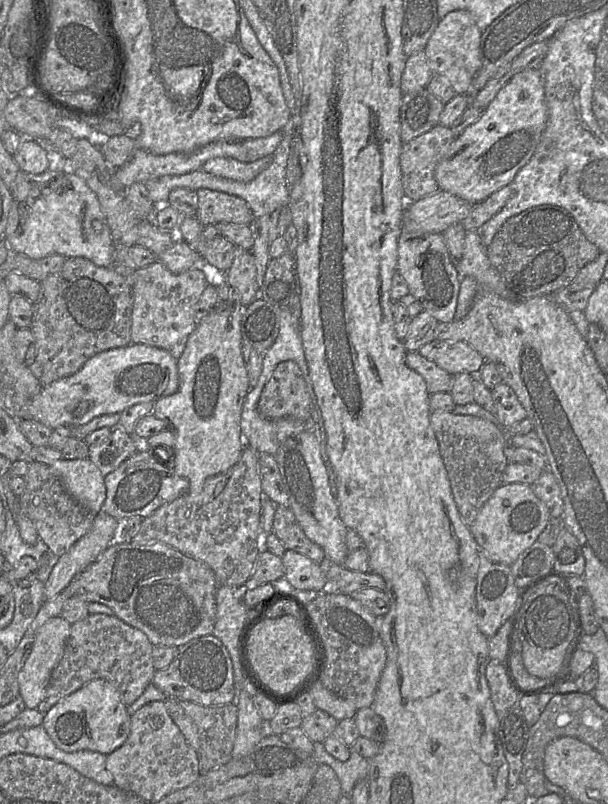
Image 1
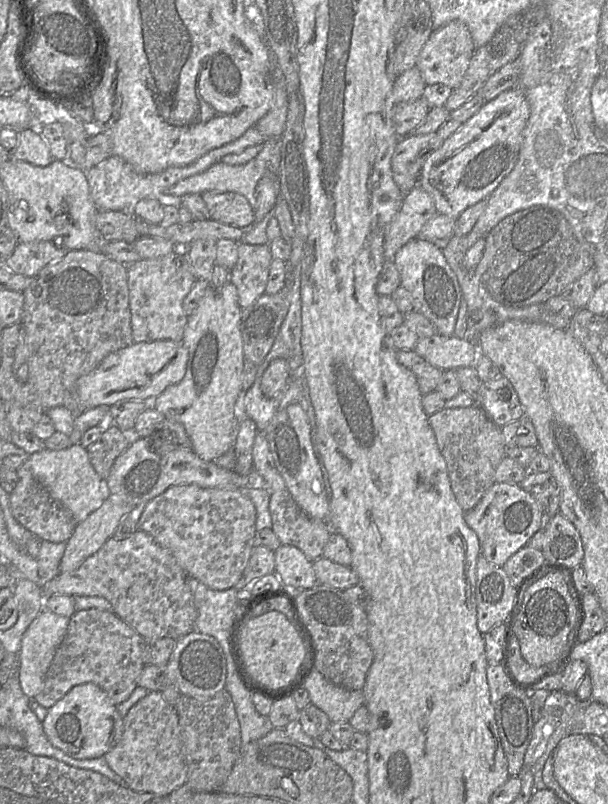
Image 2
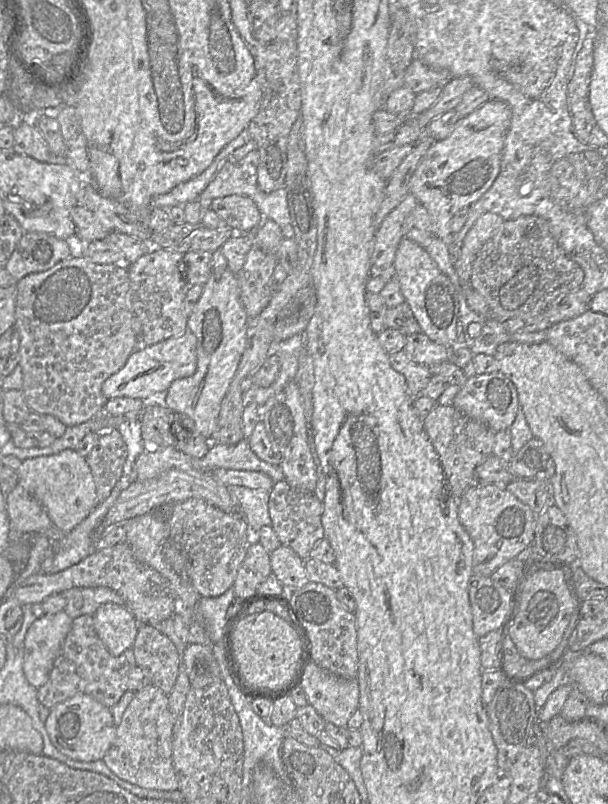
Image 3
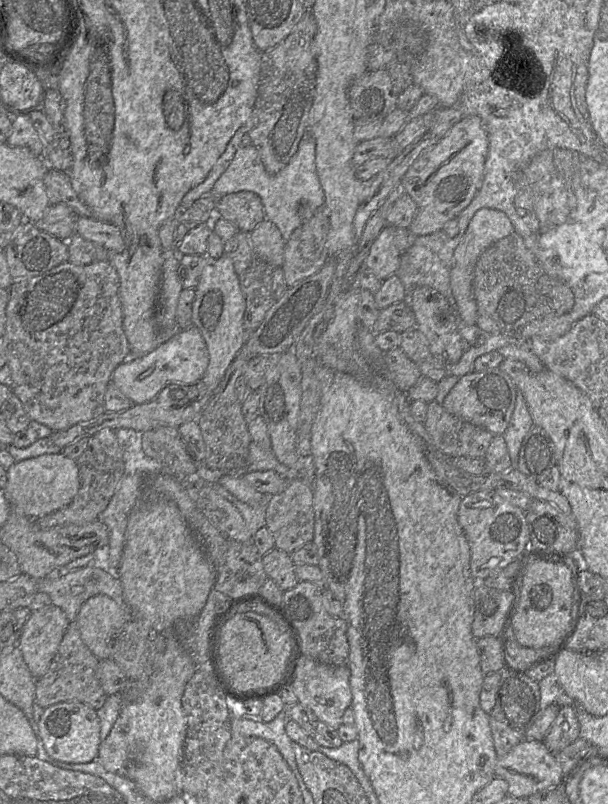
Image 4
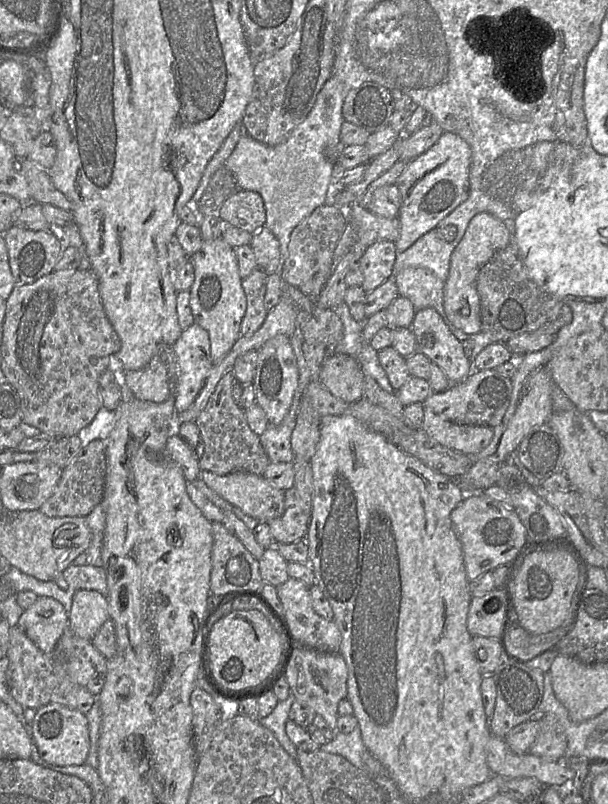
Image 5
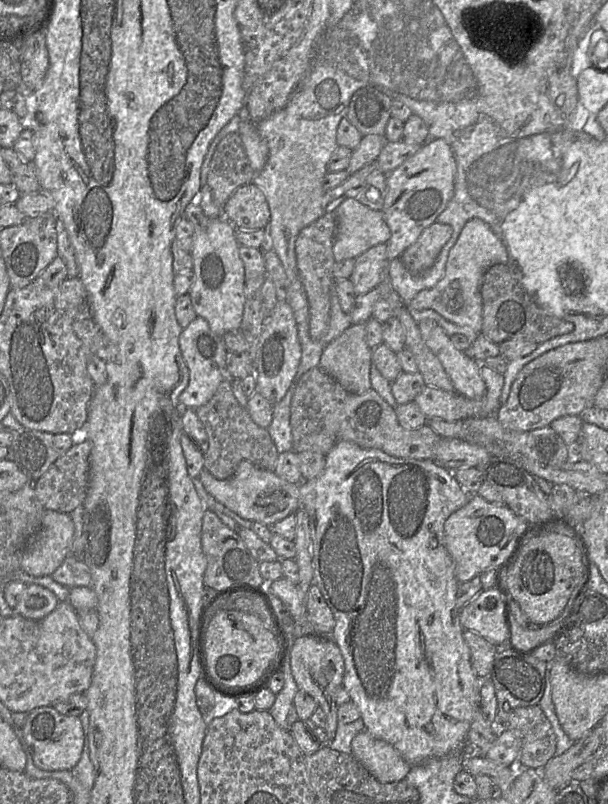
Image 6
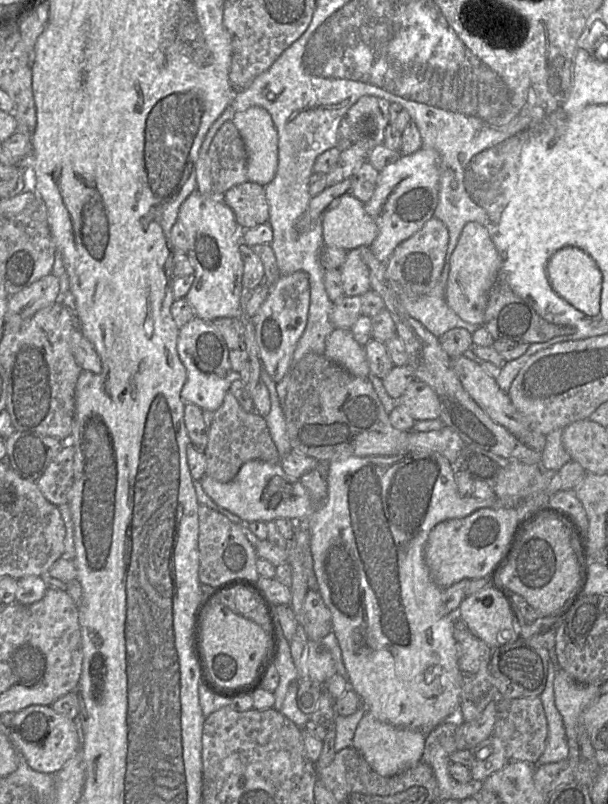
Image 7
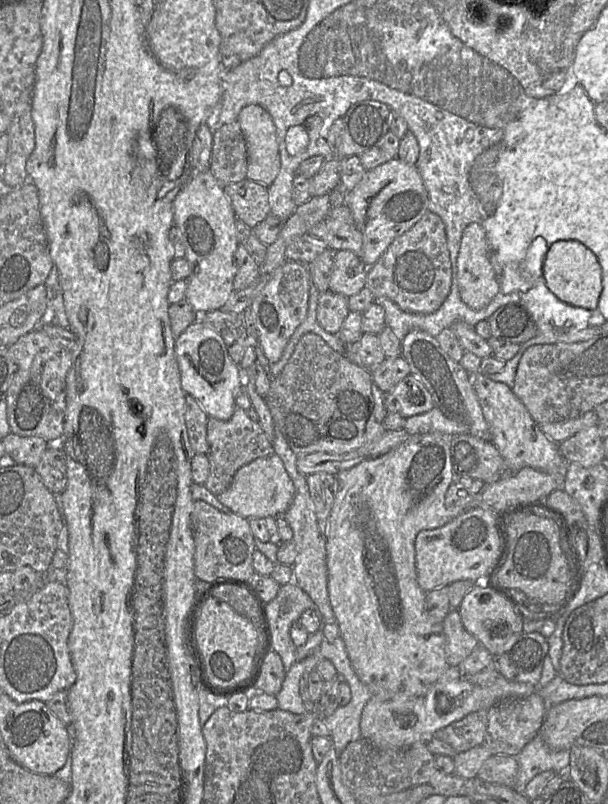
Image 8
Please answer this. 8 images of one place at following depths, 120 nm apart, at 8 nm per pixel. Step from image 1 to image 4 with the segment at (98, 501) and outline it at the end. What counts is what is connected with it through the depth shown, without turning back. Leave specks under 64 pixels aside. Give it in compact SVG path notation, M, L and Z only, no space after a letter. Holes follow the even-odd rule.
M62 453L44 454L18 461L7 469L7 476L4 493L13 512L34 519L69 505L80 487L76 461Z

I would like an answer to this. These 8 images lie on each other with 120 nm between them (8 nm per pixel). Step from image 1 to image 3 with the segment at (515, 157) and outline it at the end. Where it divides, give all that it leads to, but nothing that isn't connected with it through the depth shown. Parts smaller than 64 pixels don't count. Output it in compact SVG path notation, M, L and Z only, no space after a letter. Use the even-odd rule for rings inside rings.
M488 100L458 123L445 139L436 141L419 162L409 182L409 193L428 211L432 233L447 246L452 242L450 223L462 208L469 208L493 184L500 172L504 140L512 111L501 100Z

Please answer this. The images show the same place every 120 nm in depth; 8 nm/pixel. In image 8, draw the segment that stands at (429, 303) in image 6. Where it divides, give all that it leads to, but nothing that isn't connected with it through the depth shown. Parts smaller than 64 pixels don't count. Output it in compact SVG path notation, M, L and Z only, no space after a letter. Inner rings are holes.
M475 222L467 225L461 237L457 256L457 282L461 300L473 310L483 309L500 290L485 230Z

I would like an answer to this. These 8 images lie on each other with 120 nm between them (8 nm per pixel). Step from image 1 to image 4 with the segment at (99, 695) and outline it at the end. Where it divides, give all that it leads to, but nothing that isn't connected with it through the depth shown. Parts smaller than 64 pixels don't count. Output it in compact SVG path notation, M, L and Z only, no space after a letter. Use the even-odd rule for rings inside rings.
M75 701L53 704L44 708L37 722L40 737L48 755L65 763L89 763L98 759L100 739L100 720L92 707Z

